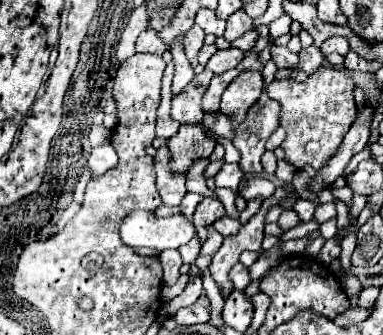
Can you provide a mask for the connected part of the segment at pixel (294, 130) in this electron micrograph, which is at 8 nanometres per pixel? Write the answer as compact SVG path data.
M330 65L320 67L302 83L294 79L282 79L282 81L272 81L266 87L268 97L278 101L282 107L278 115L280 127L286 129L286 139L282 143L282 149L286 151L286 161L292 163L298 171L302 171L304 167L320 171L328 163L328 159L336 155L356 115L352 89L354 81L342 69L334 69Z

